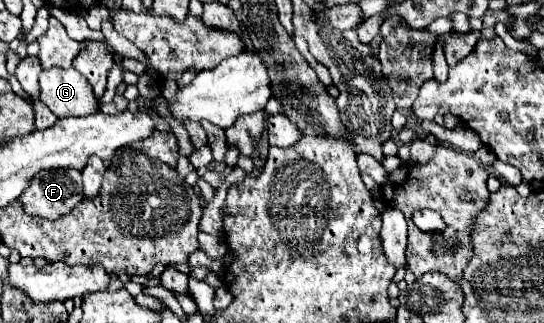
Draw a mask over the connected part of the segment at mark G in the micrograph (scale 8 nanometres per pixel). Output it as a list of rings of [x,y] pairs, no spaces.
[[[74,67],[44,69],[38,81],[40,99],[56,117],[84,117],[98,111],[92,89],[88,89],[88,83]]]

